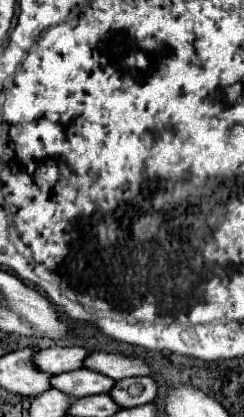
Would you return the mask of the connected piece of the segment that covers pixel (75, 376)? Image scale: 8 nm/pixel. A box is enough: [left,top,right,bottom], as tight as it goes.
[51,368,113,400]

